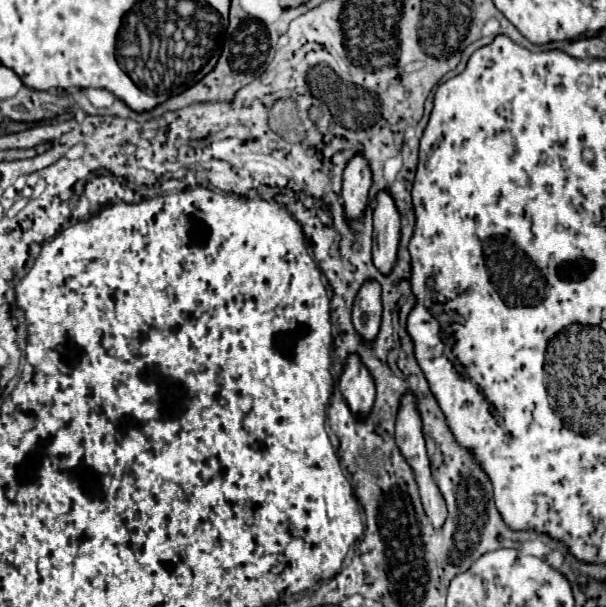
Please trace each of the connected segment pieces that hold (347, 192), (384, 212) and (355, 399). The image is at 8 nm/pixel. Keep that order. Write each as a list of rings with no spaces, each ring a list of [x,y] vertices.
[[[356,154],[344,170],[344,184],[342,184],[344,214],[348,220],[360,220],[364,216],[370,186],[372,186],[372,172],[368,168],[368,162],[362,154]]]
[[[382,190],[376,196],[374,208],[374,244],[372,244],[372,260],[374,266],[388,276],[396,264],[396,252],[400,242],[400,214],[392,196]]]
[[[356,354],[348,356],[346,360],[344,372],[340,376],[340,392],[354,416],[366,418],[372,412],[376,396],[374,382]]]

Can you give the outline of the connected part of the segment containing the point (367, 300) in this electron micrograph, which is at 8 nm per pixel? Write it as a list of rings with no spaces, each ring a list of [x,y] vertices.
[[[366,282],[356,300],[352,310],[352,324],[364,342],[374,342],[380,330],[380,316],[382,316],[382,300],[380,300],[380,284]]]

